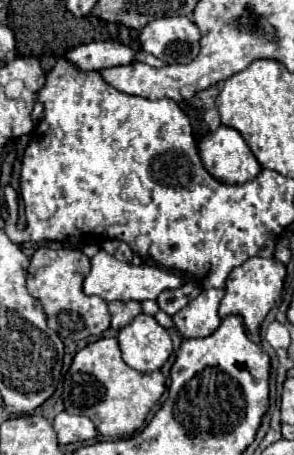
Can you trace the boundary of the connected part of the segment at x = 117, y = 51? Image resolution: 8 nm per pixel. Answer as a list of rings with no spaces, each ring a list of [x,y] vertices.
[[[114,40],[92,42],[92,44],[74,48],[70,54],[66,54],[66,58],[74,62],[80,70],[100,70],[100,68],[136,62],[136,50],[120,42],[114,42]]]

